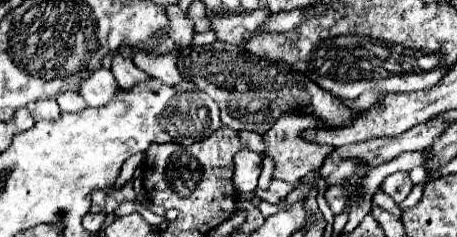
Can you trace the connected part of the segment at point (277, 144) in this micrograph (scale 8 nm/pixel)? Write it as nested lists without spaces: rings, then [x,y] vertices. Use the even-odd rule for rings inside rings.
[[[291,112],[287,116],[281,116],[273,128],[265,134],[265,156],[271,156],[275,160],[275,178],[285,180],[289,184],[297,184],[301,178],[305,178],[309,172],[315,172],[321,168],[325,158],[329,158],[335,148],[331,146],[321,146],[315,142],[309,142],[303,138],[303,132],[309,128],[331,128],[323,122],[319,122],[317,116],[313,114],[301,114],[301,112]]]

